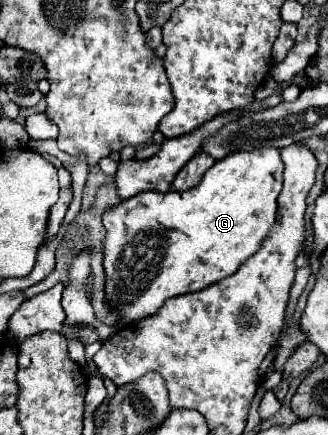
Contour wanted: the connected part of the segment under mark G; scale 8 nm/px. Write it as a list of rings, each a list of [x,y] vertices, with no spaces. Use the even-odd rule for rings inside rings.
[[[255,148],[251,152],[239,150],[239,152],[231,152],[231,156],[225,156],[223,162],[215,162],[211,170],[205,172],[203,180],[199,182],[199,186],[185,190],[185,192],[141,192],[139,196],[133,196],[131,200],[123,200],[117,206],[111,206],[103,212],[103,226],[107,228],[107,238],[105,238],[105,272],[107,272],[107,282],[105,282],[105,292],[107,292],[107,300],[109,304],[115,308],[115,312],[119,312],[119,318],[129,322],[141,320],[143,316],[149,316],[151,312],[157,312],[161,308],[161,304],[171,298],[171,296],[179,296],[179,294],[187,294],[187,292],[199,292],[231,274],[235,274],[239,270],[239,266],[251,258],[263,244],[263,240],[269,236],[269,230],[273,228],[275,220],[277,220],[277,196],[281,192],[281,182],[283,182],[283,160],[277,148]]]

